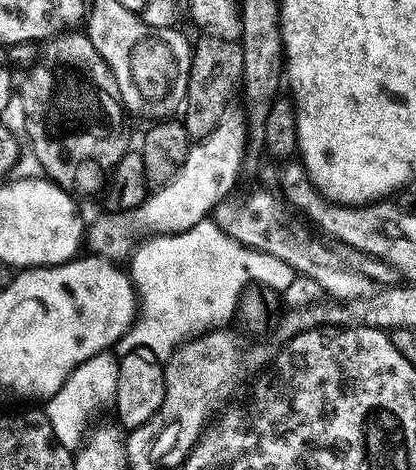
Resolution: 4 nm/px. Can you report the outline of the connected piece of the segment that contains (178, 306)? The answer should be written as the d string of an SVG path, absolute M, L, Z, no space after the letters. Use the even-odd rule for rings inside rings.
M205 220L194 224L186 232L177 234L162 234L149 238L136 247L131 259L130 277L136 288L138 309L132 327L121 336L118 343L120 354L125 354L138 348L146 348L154 352L161 360L166 360L184 342L203 334L211 334L213 330L223 330L228 321L235 317L239 301L247 289L248 282L260 282L270 290L282 294L297 275L290 264L268 252L258 252L234 240L213 220Z

